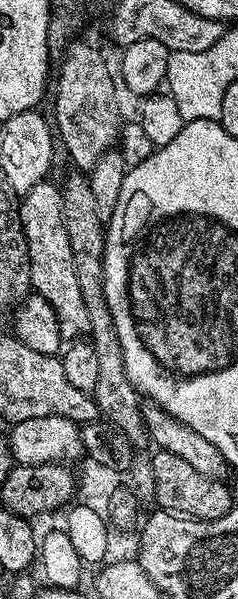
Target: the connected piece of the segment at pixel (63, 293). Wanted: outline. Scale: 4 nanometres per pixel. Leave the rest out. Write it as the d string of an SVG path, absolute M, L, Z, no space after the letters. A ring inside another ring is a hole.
M50 183L37 184L32 186L32 190L25 192L18 205L18 216L22 220L24 238L28 242L31 289L52 306L59 319L62 339L69 342L85 337L90 326L87 307L84 306L79 279L76 278L76 269L73 266L68 233L64 228L62 190L57 183Z

